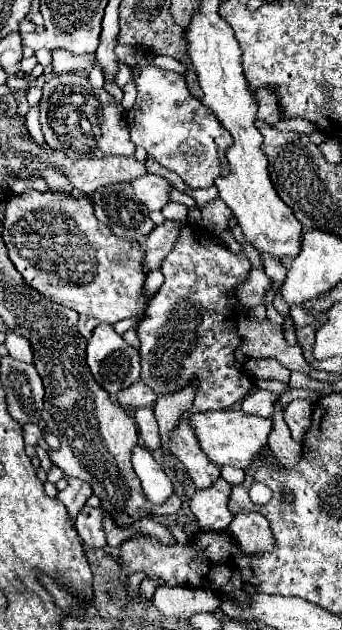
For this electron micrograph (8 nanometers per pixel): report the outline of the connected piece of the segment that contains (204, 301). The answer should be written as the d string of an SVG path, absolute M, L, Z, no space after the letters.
M182 225L178 243L160 267L164 285L150 299L146 319L136 329L140 339L142 379L158 395L176 391L180 385L186 385L186 381L200 381L194 407L184 413L184 421L172 435L172 453L186 467L196 487L210 487L220 475L220 467L200 451L194 431L188 425L188 415L194 411L226 409L248 395L252 377L242 369L248 358L274 358L290 371L308 373L312 369L302 349L284 341L280 327L272 323L254 323L236 299L234 287L246 277L250 267L248 257L234 255L226 247L214 243L212 233L202 229L194 233L188 225Z

